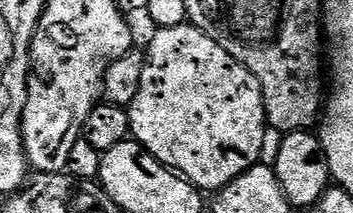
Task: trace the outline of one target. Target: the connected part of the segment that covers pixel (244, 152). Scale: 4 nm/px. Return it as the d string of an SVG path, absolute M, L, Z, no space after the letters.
M189 22L171 28L159 28L153 34L155 36L151 38L146 52L144 51L142 73L140 74L140 90L136 90L136 98L132 98L132 102L128 106L131 137L137 140L146 151L152 153L167 168L177 172L180 176L185 176L195 188L199 190L207 190L206 188L220 190L224 186L231 184L236 178L240 178L240 174L244 174L249 168L254 167L263 159L262 147L266 144L268 125L260 82L256 82L254 75L243 64L236 62L236 58L232 58L228 54L228 50L224 50L224 46L220 46L215 40L208 38L206 32L200 31Z

